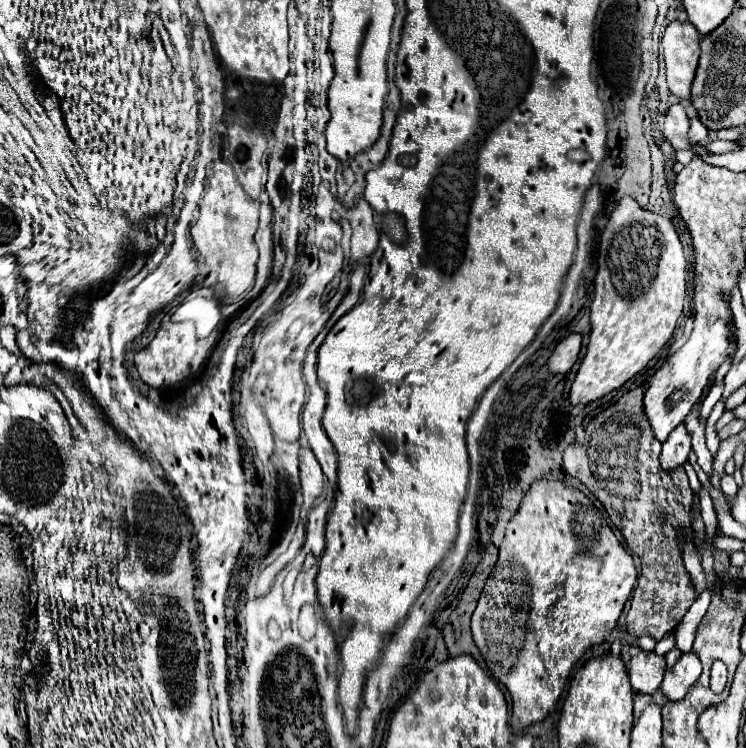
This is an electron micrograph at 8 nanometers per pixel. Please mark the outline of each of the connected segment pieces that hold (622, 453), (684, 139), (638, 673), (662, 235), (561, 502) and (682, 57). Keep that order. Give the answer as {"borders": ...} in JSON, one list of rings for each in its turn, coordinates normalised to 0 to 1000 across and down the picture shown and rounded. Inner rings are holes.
{"borders":[[[[853,516],[836,529],[831,529],[823,540],[818,540],[812,548],[799,553],[788,570],[786,570],[786,586],[783,591],[769,591],[756,602],[756,626],[764,636],[775,639],[796,666],[812,679],[820,701],[834,711],[842,733],[858,746],[858,773],[847,794],[845,816],[839,821],[839,842],[847,850],[874,850],[877,856],[887,856],[895,845],[901,845],[914,824],[922,818],[922,813],[930,807],[928,781],[922,781],[922,765],[917,765],[917,754],[912,754],[912,735],[906,733],[906,711],[912,711],[912,701],[928,701],[928,655],[922,647],[922,636],[917,626],[903,626],[898,631],[887,628],[882,612],[887,594],[874,583],[874,575],[869,575],[869,561],[861,548],[861,529],[863,516]],[[850,628],[853,647],[855,647],[855,663],[839,666],[831,660],[831,631]]],[[[903,139],[893,152],[889,171],[890,183],[903,195],[903,201],[922,198],[925,159],[920,154],[914,139]]],[[[858,869],[853,877],[847,877],[842,888],[842,906],[853,925],[874,928],[885,920],[885,909],[893,898],[893,882],[877,872]]],[[[836,262],[823,278],[812,307],[807,310],[802,366],[796,382],[799,382],[799,393],[791,420],[794,444],[791,444],[786,476],[764,519],[764,537],[769,543],[783,543],[831,519],[839,508],[845,508],[861,492],[866,492],[866,487],[882,473],[882,468],[901,452],[920,396],[920,345],[909,313],[903,307],[903,299],[885,286],[861,281],[850,265]]],[[[718,642],[702,660],[697,682],[681,698],[668,751],[633,821],[635,858],[660,904],[686,928],[684,971],[689,979],[732,960],[737,947],[748,939],[767,890],[788,866],[807,861],[818,850],[850,781],[850,749],[828,725],[796,671],[783,658],[753,650],[753,644]]],[[[898,29],[890,40],[895,118],[925,118],[938,78],[938,45],[925,29]]]]}

